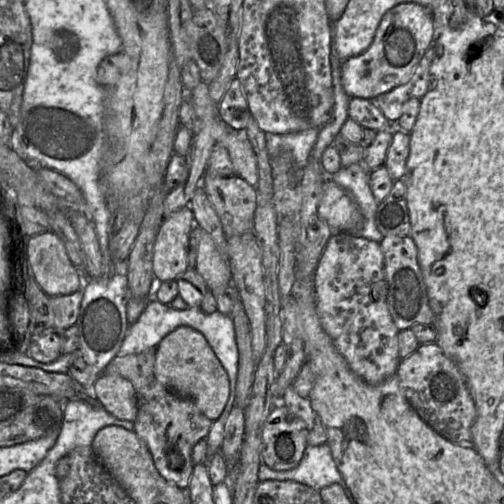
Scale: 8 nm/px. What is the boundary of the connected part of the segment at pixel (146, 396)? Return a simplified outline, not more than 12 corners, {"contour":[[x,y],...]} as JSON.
{"contour":[[156,348],[102,374],[134,386],[135,432],[168,481],[187,489],[212,420],[155,376]]}

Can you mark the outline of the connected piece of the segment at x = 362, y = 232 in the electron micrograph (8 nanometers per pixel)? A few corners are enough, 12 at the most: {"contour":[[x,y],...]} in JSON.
{"contour":[[363,163],[341,167],[329,177],[352,197],[364,216],[359,236],[381,244],[379,203]]}

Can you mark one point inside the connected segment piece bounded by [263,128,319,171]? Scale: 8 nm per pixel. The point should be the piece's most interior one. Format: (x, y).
(299, 145)

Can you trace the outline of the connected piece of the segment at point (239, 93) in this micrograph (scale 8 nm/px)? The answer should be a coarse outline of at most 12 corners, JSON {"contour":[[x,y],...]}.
{"contour":[[235,77],[218,104],[219,116],[235,129],[251,117]]}

